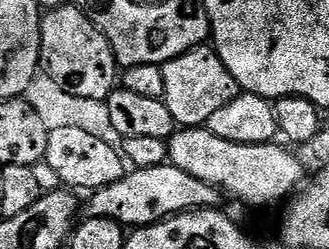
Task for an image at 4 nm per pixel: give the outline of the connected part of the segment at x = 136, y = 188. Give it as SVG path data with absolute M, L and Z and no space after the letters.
M166 165L130 170L122 179L115 181L115 185L107 185L103 189L94 191L86 199L89 200L86 203L84 200L83 211L88 218L116 219L122 228L136 229L162 223L164 219L172 219L174 215L184 215L187 211L220 208L223 195L216 187L207 185L207 181L199 181L199 177L183 173L183 169Z

